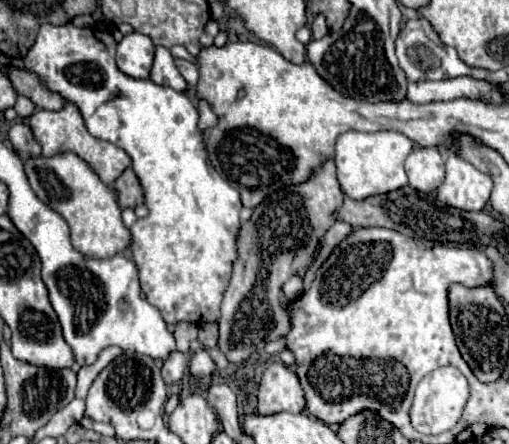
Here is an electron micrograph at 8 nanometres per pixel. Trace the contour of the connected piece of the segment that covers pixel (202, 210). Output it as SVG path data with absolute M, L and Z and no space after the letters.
M44 23L24 63L32 73L44 79L50 91L60 93L66 101L80 109L84 123L94 137L110 141L130 155L132 169L144 189L144 203L150 209L148 217L138 219L130 227L130 249L140 271L140 285L148 303L162 313L166 323L188 321L206 325L218 321L220 301L228 287L232 265L238 259L236 235L240 231L240 195L212 167L204 145L204 133L198 129L198 111L186 93L156 85L150 79L140 81L122 75L116 67L114 53L116 41L110 33L100 29L80 29L72 23L62 27Z

